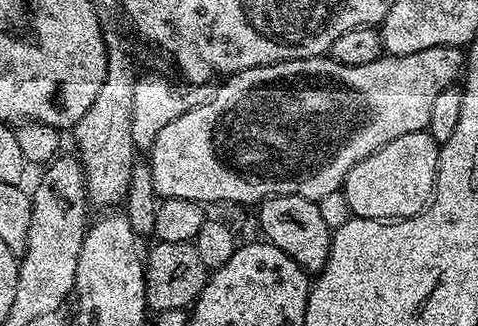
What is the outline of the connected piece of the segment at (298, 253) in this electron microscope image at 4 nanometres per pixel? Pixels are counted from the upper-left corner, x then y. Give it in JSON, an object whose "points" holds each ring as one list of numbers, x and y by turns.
{"points":[[275,196,266,198,256,207,257,222,261,225,264,241,287,252,295,264,307,272,320,272,327,264,327,256,333,239,327,220,323,220,320,205,312,198,303,196]]}

